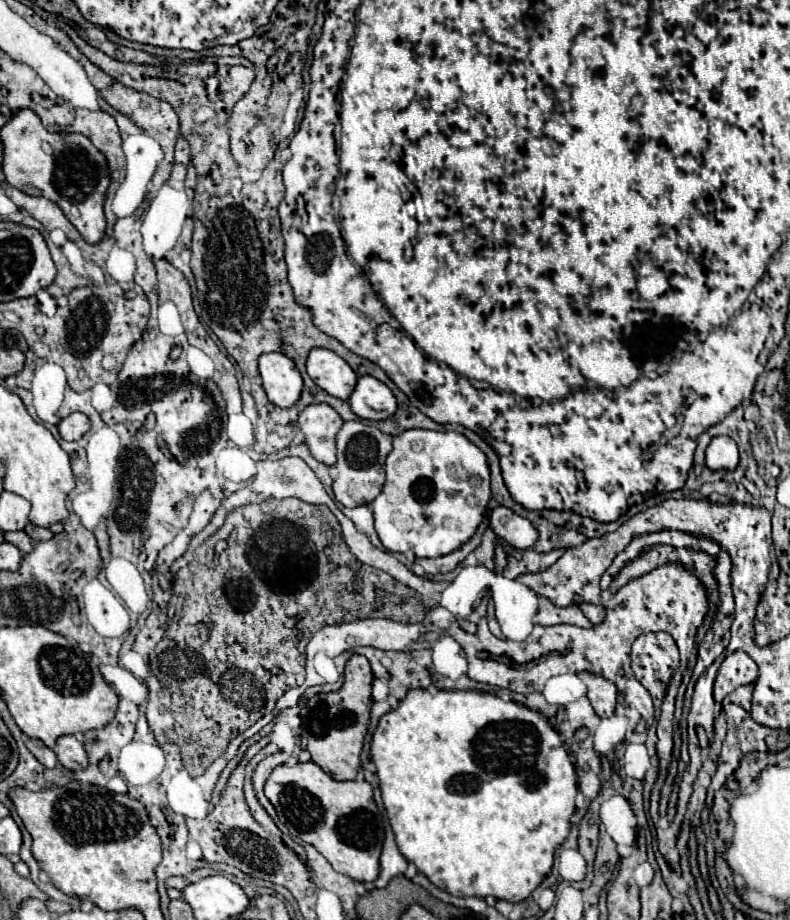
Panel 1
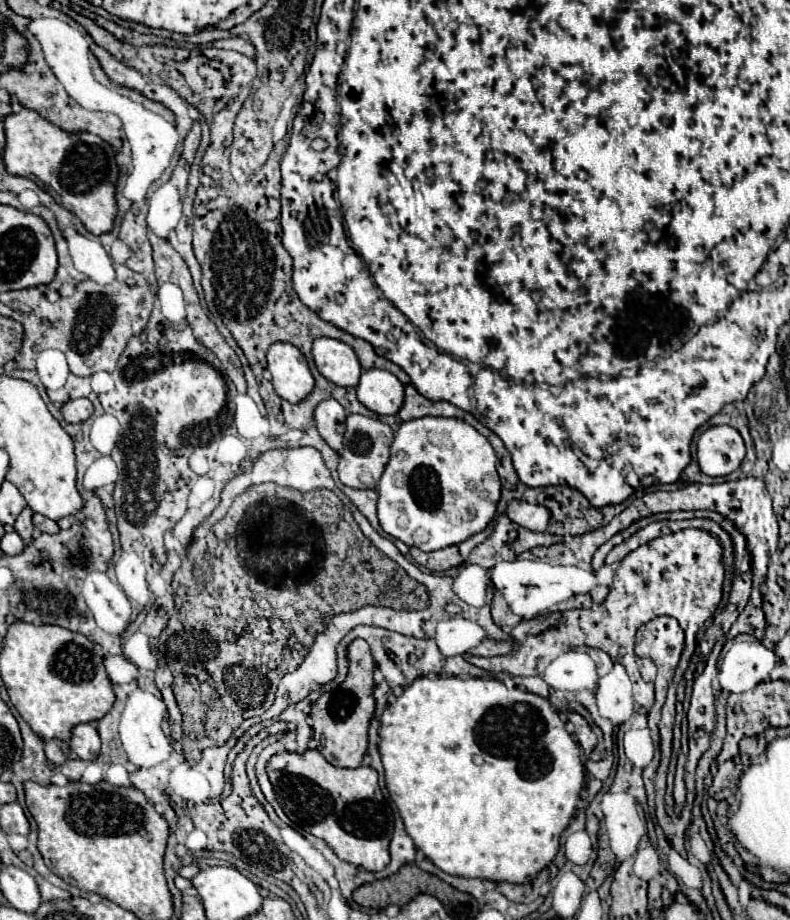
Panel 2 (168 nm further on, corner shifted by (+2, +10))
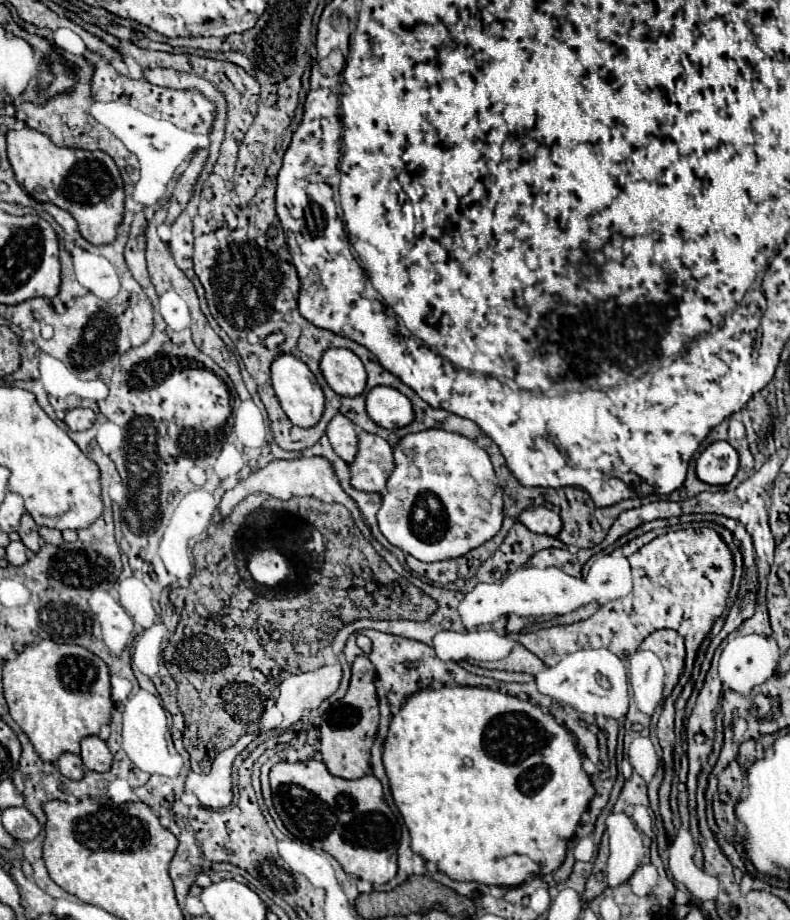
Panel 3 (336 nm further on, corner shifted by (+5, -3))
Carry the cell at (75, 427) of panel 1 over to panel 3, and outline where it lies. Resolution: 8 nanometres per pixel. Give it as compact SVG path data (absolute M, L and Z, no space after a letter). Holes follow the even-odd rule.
M83 407L71 409L71 411L67 411L65 423L71 431L87 431L95 423L95 413L91 409L83 409Z

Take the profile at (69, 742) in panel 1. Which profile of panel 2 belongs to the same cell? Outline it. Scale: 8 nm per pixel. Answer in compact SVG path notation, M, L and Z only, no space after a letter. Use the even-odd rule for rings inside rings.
M78 724L72 730L70 748L82 760L96 760L98 754L100 754L100 736L98 736L98 730L92 724Z

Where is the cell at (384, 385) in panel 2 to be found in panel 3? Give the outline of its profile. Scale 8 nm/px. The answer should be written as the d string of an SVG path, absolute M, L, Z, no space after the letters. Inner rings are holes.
M373 387L365 397L367 415L385 429L405 427L413 421L411 401L393 387Z

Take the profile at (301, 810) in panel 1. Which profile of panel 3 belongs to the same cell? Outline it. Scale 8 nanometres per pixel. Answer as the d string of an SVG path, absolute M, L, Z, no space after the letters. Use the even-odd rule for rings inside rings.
M311 759L307 763L277 763L269 781L275 811L295 839L323 849L339 861L345 873L373 885L383 885L395 877L401 821L385 803L377 777L365 775L347 781L331 775L323 761Z

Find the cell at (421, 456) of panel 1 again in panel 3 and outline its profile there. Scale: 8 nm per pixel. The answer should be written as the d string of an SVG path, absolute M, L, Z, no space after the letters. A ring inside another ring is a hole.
M425 429L405 435L397 443L393 457L395 469L387 481L387 489L381 497L383 503L377 513L379 529L391 545L419 561L431 563L461 557L497 535L503 521L503 489L497 485L489 455L475 441L443 429Z

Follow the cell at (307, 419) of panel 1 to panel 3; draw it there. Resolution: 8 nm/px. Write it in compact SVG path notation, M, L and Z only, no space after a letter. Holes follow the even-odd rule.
M335 415L327 425L327 437L333 447L333 451L345 461L351 463L357 453L357 427L345 417Z

